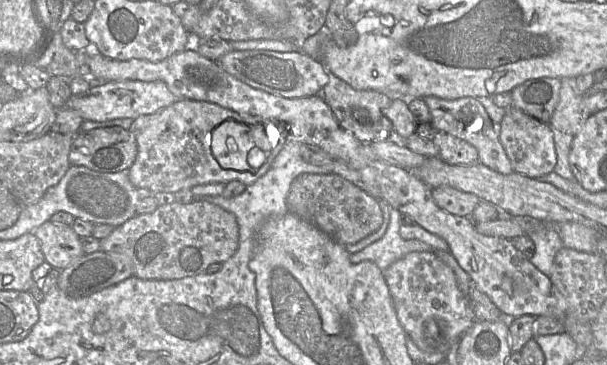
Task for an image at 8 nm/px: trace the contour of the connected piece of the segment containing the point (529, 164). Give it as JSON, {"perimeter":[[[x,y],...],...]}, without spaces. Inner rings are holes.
{"perimeter":[[[509,107],[500,123],[498,138],[515,173],[540,179],[554,171],[557,155],[549,124],[541,122],[515,107]]]}

